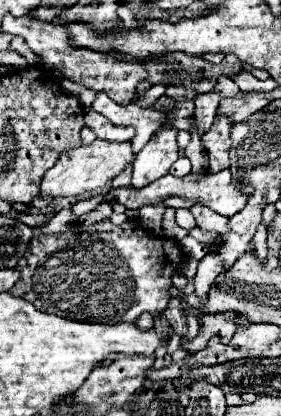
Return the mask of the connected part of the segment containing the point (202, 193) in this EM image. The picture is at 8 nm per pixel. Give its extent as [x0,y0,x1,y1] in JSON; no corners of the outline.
[104,170,252,216]

